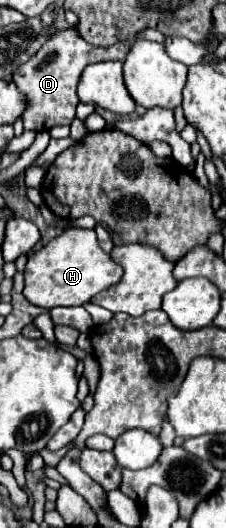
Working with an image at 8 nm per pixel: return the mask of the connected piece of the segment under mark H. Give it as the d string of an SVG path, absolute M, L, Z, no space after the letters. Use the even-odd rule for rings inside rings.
M70 228L60 236L50 240L42 250L30 254L24 278L24 296L36 306L54 308L54 306L82 306L90 302L98 292L120 282L124 270L98 246L94 230Z

